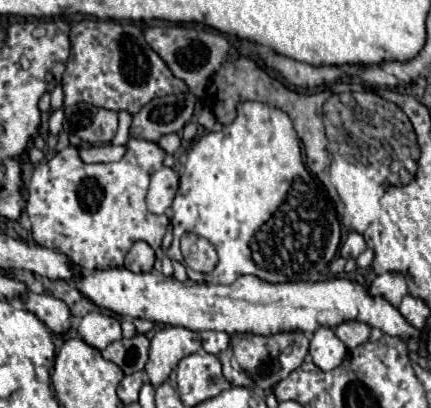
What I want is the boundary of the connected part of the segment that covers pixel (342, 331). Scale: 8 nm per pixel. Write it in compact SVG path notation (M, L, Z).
M347 320L347 322L341 322L339 326L335 326L337 338L339 338L349 350L353 350L353 348L357 348L359 344L367 342L369 332L371 332L371 326L365 324L365 322L359 322L359 320Z

